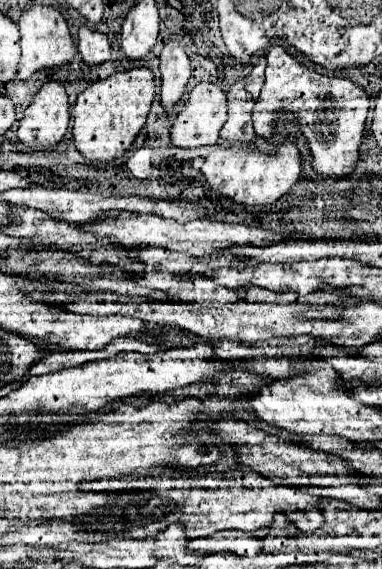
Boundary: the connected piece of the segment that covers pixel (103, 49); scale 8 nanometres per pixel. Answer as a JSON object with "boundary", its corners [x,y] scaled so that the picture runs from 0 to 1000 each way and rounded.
{"boundary":[[[209,47],[204,54],[204,90],[215,107],[230,114],[267,114],[288,107],[283,65],[267,58],[241,58],[230,47]]]}

